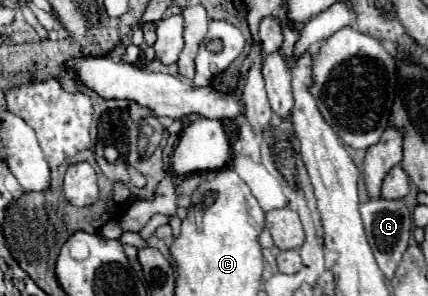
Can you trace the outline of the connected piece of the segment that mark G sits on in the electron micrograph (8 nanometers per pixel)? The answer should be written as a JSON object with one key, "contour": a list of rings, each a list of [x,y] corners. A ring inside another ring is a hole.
{"contour":[[[368,200],[364,204],[360,204],[360,214],[364,220],[364,228],[366,228],[366,236],[368,236],[368,244],[374,252],[374,258],[380,266],[380,270],[384,272],[384,276],[388,280],[394,278],[394,272],[402,260],[402,254],[408,248],[408,240],[410,240],[410,228],[412,228],[412,216],[404,204],[404,200]]]}

